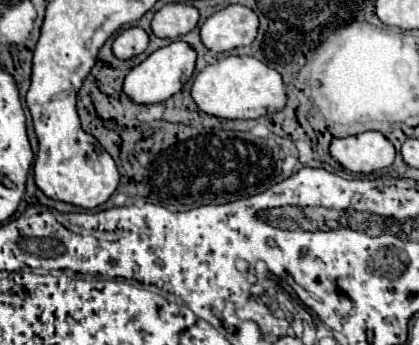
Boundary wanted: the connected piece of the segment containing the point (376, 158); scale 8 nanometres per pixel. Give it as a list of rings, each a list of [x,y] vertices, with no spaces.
[[[381,132],[335,138],[329,154],[350,172],[372,174],[389,166],[395,158],[393,144]]]

